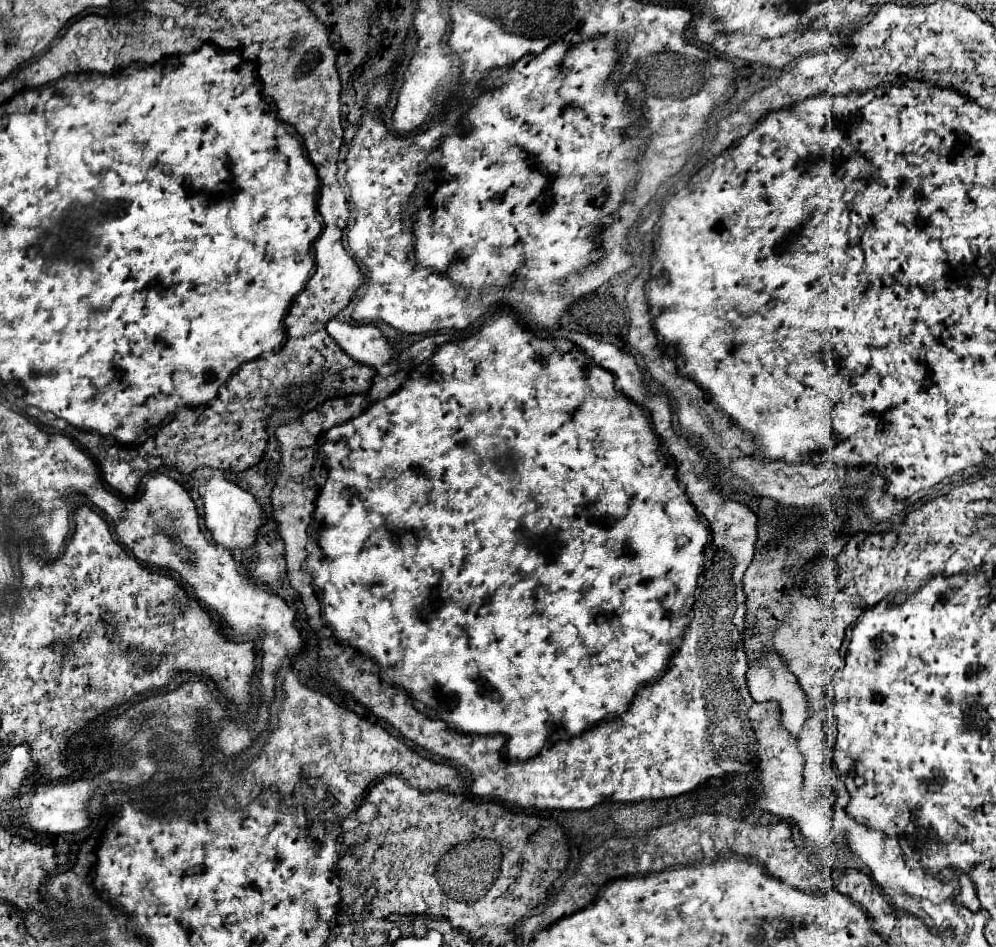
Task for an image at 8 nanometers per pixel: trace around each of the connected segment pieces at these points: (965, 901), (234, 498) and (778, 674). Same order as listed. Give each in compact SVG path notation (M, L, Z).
M958 873L958 883L960 883L960 889L954 893L954 899L960 901L962 905L966 905L970 911L978 911L980 909L980 901L976 897L976 887L972 883L972 879L966 875L966 873Z
M210 477L204 483L202 491L202 501L204 501L204 521L206 527L210 529L214 541L226 549L234 547L250 547L256 537L256 529L262 525L262 511L256 499L240 489L236 483L226 481L222 477Z
M768 653L766 657L762 657L760 661L756 661L748 673L748 689L750 695L756 703L764 703L764 701L776 701L778 703L778 711L780 711L780 725L792 735L792 733L800 733L800 713L808 713L808 701L804 691L800 689L796 677L792 673L786 671L782 659L778 653Z

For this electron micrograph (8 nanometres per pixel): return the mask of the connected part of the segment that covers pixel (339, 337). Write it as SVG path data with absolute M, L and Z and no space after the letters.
M332 319L328 321L326 331L340 345L340 349L344 349L354 361L372 367L378 375L386 377L398 369L398 365L394 363L396 353L392 353L388 341L382 337L378 327L350 325Z

